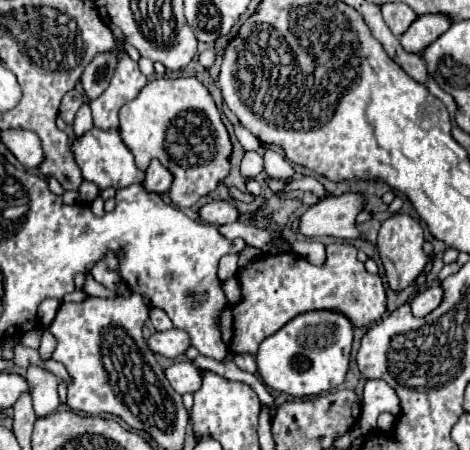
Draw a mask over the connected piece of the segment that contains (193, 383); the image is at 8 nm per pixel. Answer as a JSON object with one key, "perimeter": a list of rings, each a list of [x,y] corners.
{"perimeter":[[[190,361],[182,363],[172,363],[170,367],[164,369],[166,379],[170,381],[172,389],[180,395],[184,393],[196,393],[200,389],[200,369],[192,365]]]}

